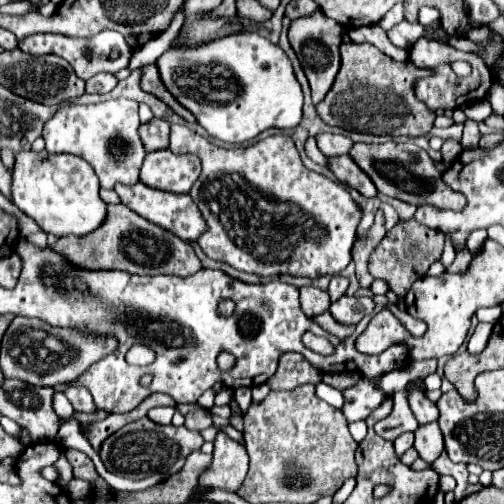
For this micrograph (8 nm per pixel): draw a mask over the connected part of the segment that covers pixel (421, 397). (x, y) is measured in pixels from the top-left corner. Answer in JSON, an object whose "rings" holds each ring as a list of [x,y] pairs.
{"rings":[[[410,382],[406,386],[406,394],[408,394],[408,404],[418,420],[418,424],[426,424],[426,422],[434,422],[438,418],[438,408],[434,402],[430,402],[426,398],[426,390],[414,382]]]}

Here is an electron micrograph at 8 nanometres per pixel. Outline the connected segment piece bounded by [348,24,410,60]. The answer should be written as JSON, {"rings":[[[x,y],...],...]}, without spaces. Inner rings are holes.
{"rings":[[[378,24],[360,26],[360,28],[350,28],[350,30],[348,30],[348,36],[350,36],[352,42],[358,42],[358,44],[362,44],[362,42],[374,44],[378,50],[382,50],[384,54],[388,54],[388,56],[394,58],[394,60],[408,60],[408,56],[410,56],[408,50],[394,46],[394,44],[390,42],[388,34],[386,34]]]}

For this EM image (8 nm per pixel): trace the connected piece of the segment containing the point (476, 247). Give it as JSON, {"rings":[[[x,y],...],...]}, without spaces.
{"rings":[[[476,230],[476,232],[472,232],[472,236],[468,238],[468,250],[470,250],[470,254],[472,254],[472,256],[480,254],[480,248],[484,246],[486,238],[488,238],[486,230]]]}

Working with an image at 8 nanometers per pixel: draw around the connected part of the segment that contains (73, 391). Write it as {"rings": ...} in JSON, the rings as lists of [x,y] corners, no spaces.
{"rings":[[[68,386],[64,390],[64,396],[72,402],[74,410],[78,410],[78,412],[92,412],[96,408],[88,388],[84,388],[84,386]]]}

